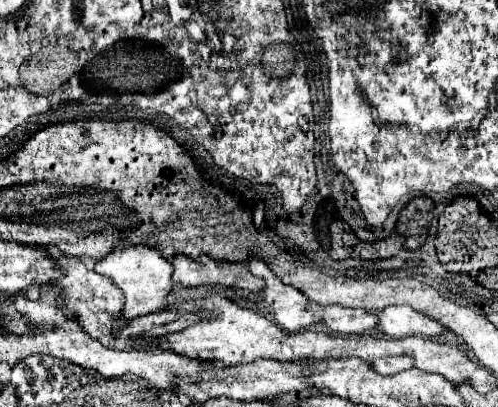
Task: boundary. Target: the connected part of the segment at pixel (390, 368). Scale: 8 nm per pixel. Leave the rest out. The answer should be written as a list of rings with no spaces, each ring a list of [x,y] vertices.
[[[381,357],[381,359],[373,361],[371,367],[379,375],[397,375],[397,373],[401,373],[405,369],[411,369],[413,359],[407,359],[407,357]]]

